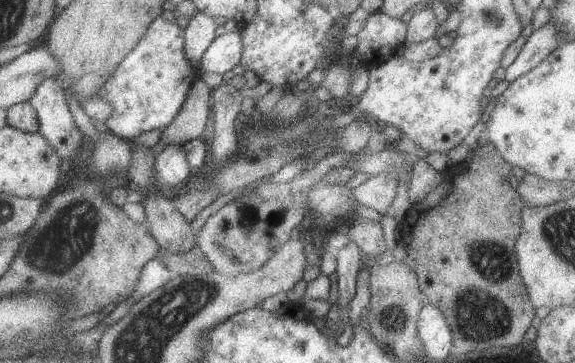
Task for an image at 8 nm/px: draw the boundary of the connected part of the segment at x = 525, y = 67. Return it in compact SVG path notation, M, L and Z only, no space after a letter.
M545 23L538 30L533 30L522 45L518 56L504 68L504 78L507 82L516 80L519 76L536 68L551 50L558 46L558 26Z

